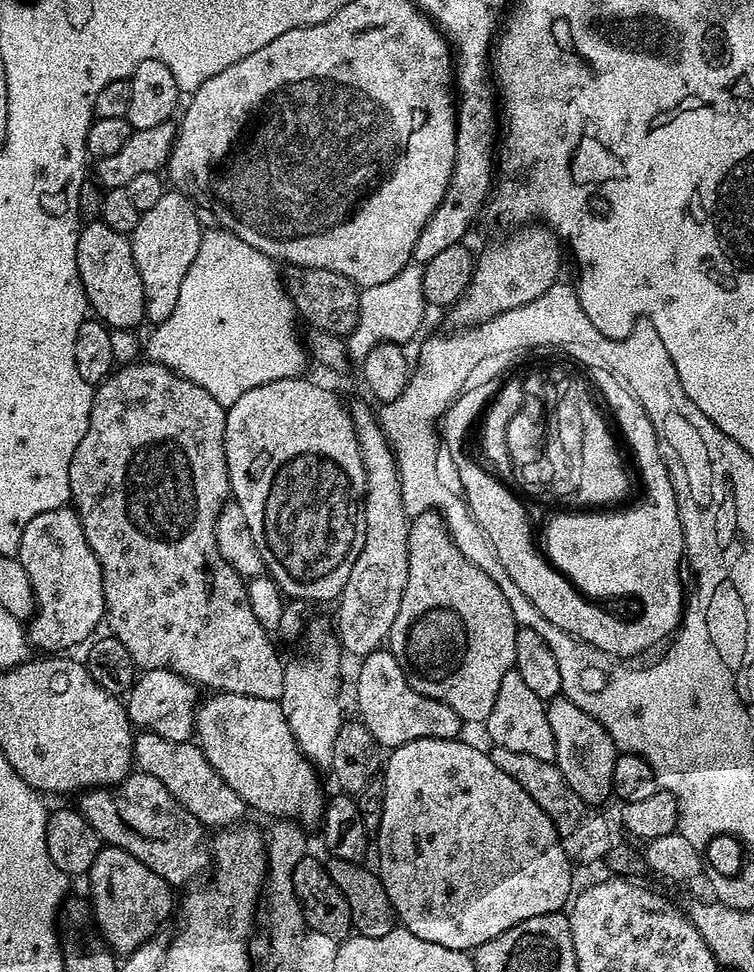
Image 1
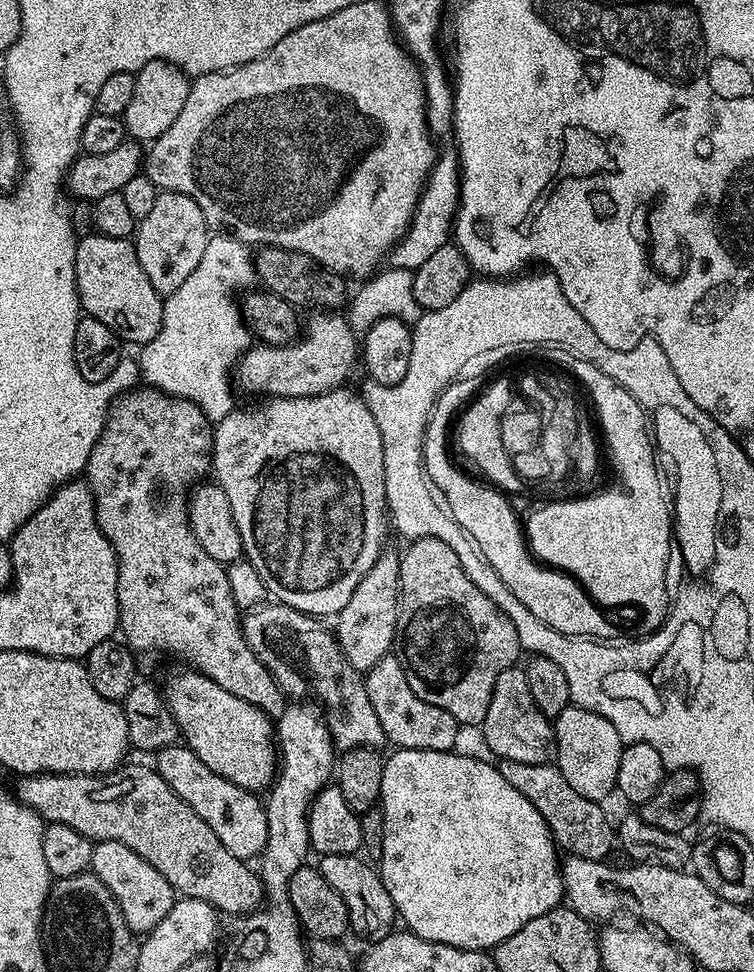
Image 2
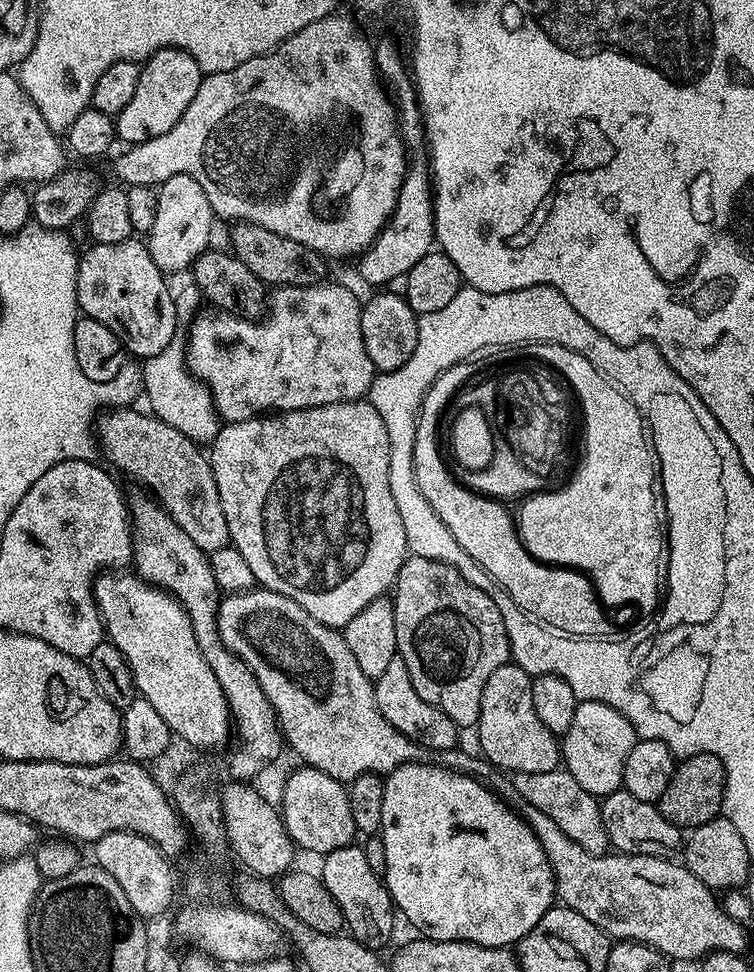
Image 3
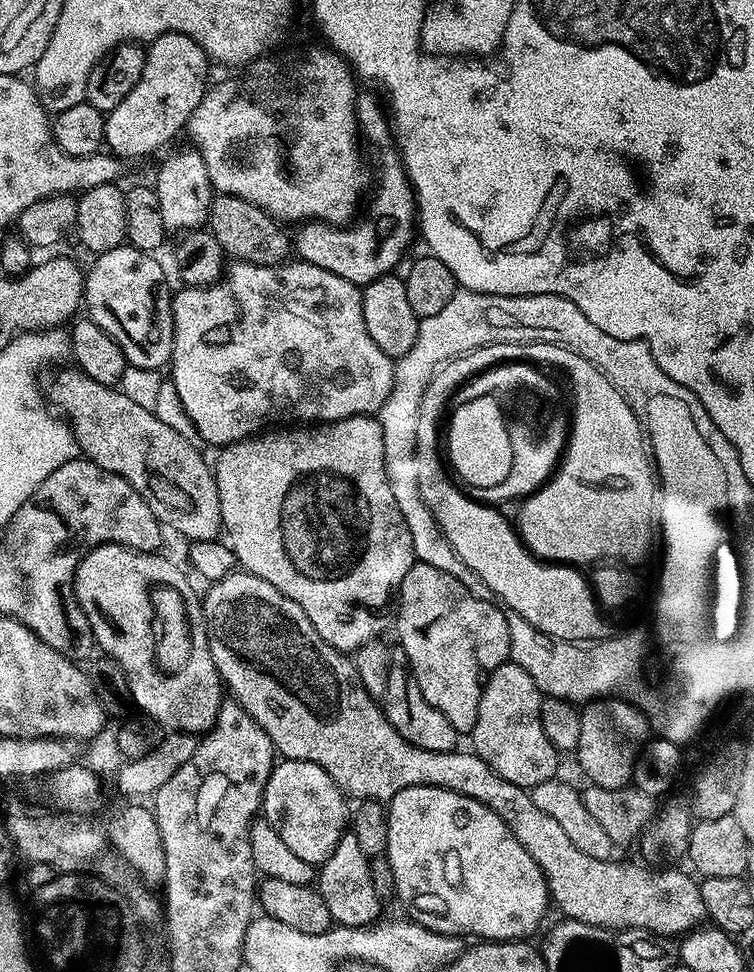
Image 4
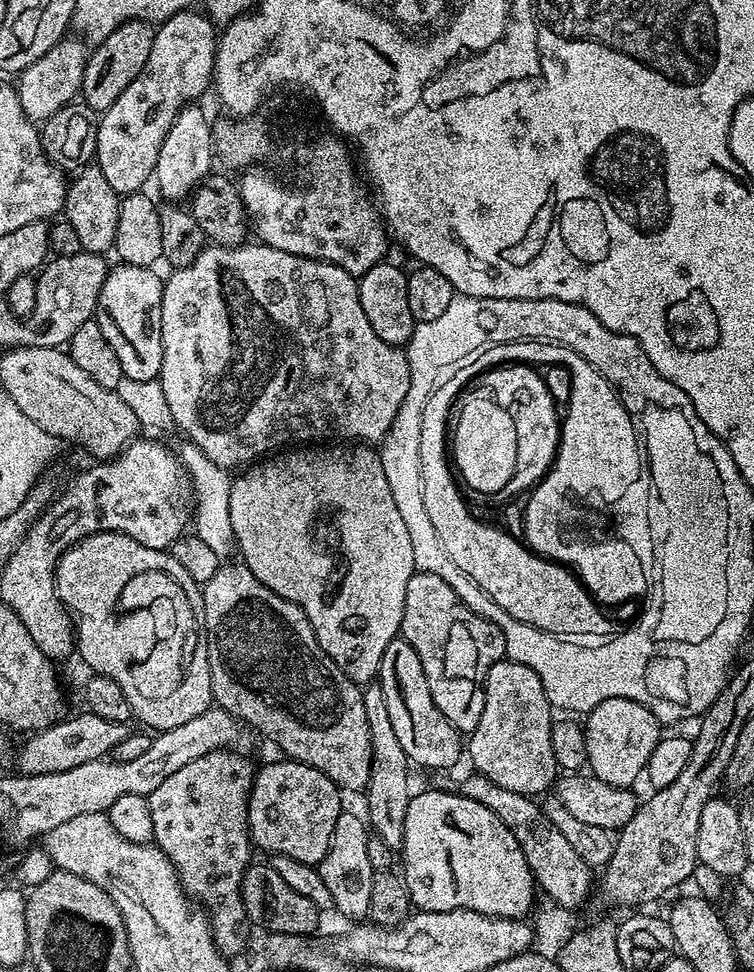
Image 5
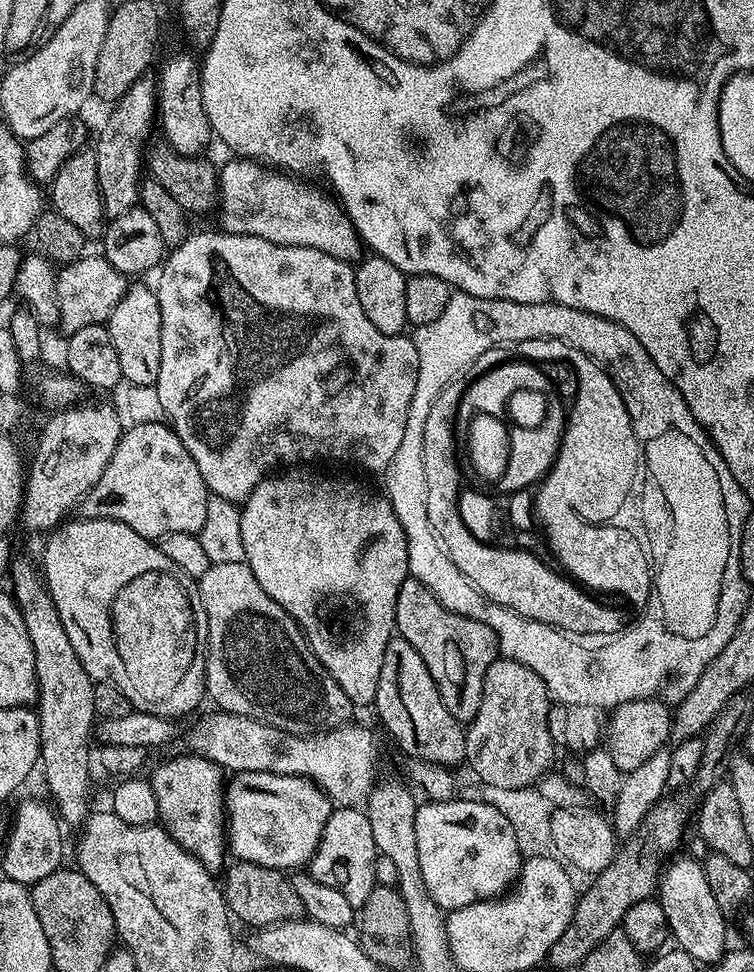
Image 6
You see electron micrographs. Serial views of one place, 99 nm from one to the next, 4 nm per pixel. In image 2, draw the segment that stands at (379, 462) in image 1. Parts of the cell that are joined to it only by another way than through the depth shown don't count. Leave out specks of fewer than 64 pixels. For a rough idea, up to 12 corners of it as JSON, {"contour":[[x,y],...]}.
{"contour":[[381,551],[334,617],[354,670],[393,651],[401,553]]}

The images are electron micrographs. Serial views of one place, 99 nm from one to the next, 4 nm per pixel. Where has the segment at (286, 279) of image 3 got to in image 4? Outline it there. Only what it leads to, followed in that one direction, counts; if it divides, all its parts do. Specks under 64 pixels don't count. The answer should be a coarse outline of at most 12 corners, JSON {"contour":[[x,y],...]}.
{"contour":[[212,197],[206,228],[233,261],[270,268],[290,236],[250,202]]}

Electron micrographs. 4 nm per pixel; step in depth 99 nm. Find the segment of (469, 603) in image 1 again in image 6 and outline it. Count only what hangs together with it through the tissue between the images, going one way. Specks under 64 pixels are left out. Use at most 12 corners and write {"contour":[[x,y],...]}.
{"contour":[[422,582],[398,590],[396,632],[422,654],[446,710],[482,706],[494,630]]}

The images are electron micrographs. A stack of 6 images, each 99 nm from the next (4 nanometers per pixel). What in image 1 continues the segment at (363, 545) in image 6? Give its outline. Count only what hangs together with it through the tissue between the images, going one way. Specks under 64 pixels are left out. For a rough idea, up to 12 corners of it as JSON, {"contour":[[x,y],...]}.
{"contour":[[309,378],[226,408],[226,470],[285,597],[364,541],[352,413]]}

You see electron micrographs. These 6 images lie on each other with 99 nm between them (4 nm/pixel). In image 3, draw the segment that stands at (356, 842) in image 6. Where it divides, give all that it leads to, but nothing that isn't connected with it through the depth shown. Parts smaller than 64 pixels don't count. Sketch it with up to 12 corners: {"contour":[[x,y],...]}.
{"contour":[[355,843],[327,853],[318,875],[347,931],[380,950],[394,905]]}

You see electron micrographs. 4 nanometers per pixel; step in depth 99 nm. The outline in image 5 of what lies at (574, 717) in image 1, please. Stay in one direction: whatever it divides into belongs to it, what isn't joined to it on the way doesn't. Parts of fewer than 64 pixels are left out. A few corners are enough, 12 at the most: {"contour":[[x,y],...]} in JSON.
{"contour":[[606,698],[583,726],[591,775],[632,788],[662,735],[630,698]]}

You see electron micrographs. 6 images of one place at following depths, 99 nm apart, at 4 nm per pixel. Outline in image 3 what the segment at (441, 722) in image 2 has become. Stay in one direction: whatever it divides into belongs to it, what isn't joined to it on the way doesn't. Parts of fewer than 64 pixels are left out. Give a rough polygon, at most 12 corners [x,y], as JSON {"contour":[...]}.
{"contour":[[399,654],[374,683],[394,730],[436,752],[457,747],[456,724],[422,702]]}

